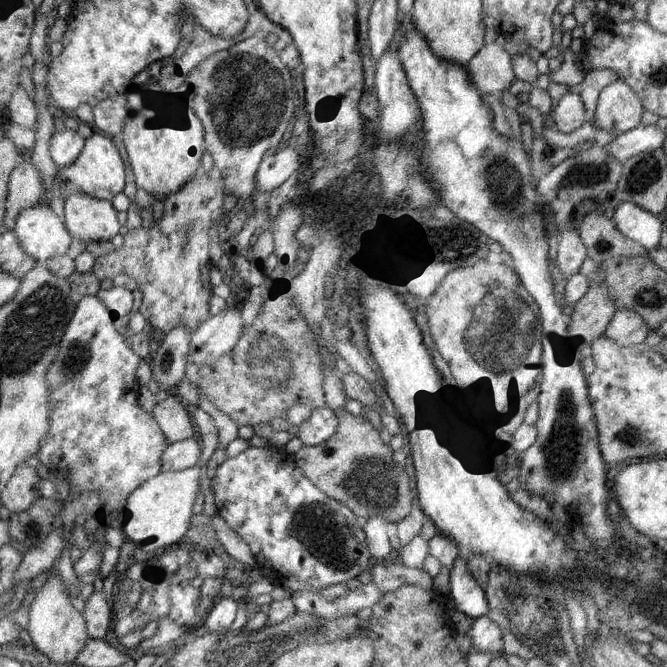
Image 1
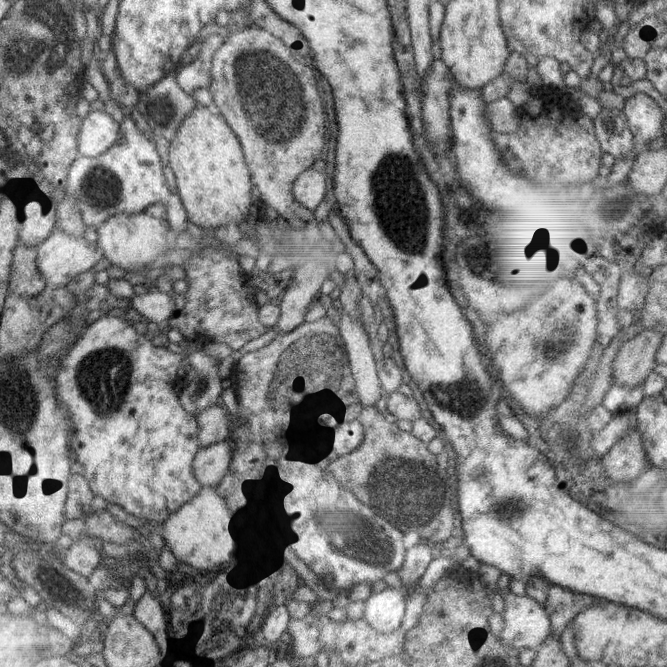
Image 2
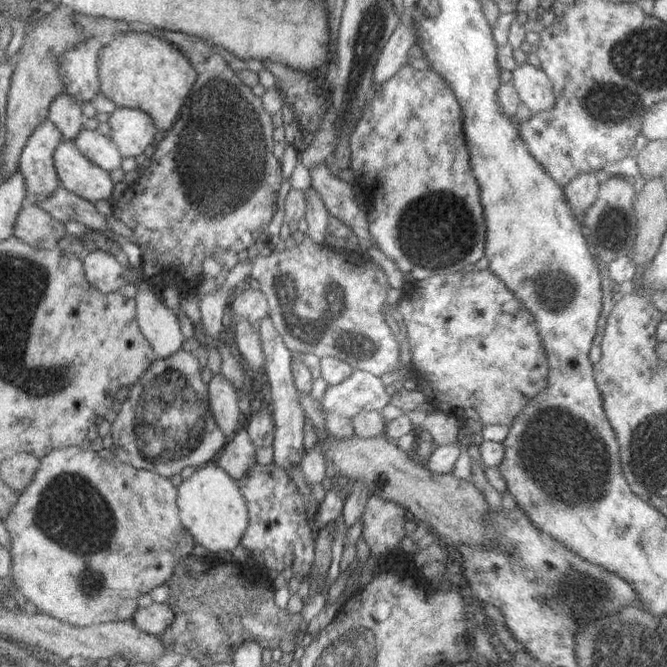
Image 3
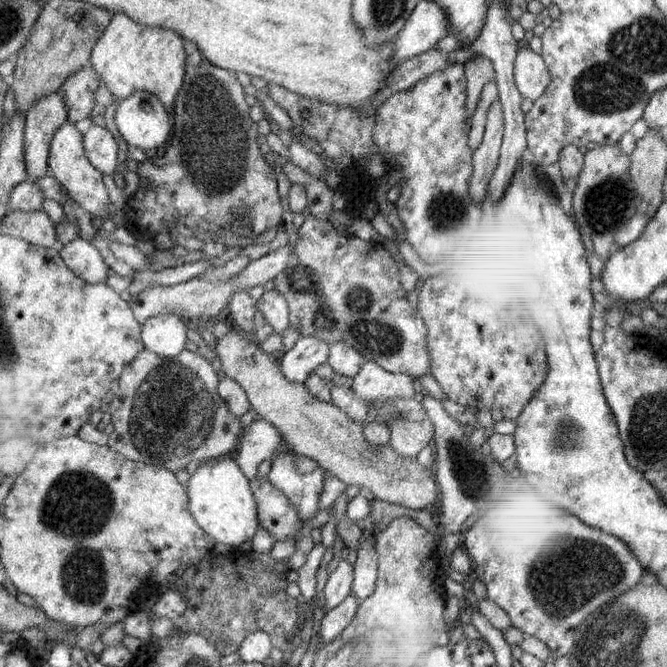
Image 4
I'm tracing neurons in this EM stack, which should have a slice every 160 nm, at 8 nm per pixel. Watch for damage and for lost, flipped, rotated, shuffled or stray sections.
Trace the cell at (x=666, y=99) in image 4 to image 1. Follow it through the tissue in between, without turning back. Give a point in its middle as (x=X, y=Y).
(x=618, y=109)

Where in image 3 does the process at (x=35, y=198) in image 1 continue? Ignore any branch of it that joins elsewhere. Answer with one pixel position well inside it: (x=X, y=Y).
(x=67, y=115)

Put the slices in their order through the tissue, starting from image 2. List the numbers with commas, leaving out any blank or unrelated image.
2, 1, 3, 4

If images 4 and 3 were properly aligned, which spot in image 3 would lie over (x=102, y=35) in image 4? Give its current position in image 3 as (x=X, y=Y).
(x=98, y=38)

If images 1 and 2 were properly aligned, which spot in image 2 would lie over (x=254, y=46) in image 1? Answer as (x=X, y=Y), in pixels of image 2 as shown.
(x=275, y=43)

